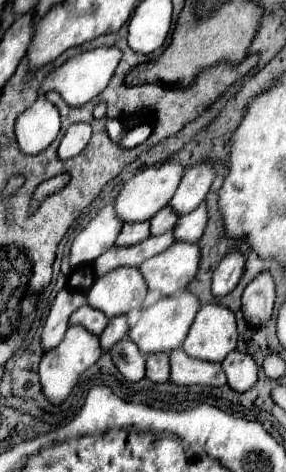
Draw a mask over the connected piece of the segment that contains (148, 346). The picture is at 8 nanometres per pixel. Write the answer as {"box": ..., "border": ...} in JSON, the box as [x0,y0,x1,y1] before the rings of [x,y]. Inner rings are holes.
{"box":[129,291,199,355],"border":[[[189,291],[171,295],[171,297],[163,297],[155,305],[141,311],[137,325],[133,329],[129,329],[129,337],[143,351],[143,355],[171,353],[175,349],[179,349],[181,343],[185,341],[185,335],[189,333],[189,327],[197,315],[197,309],[199,309],[199,299]]]}

